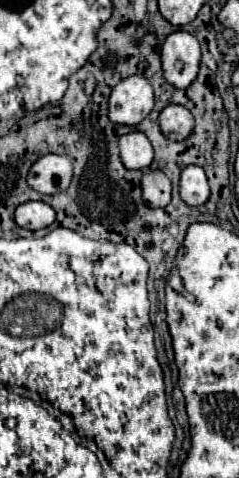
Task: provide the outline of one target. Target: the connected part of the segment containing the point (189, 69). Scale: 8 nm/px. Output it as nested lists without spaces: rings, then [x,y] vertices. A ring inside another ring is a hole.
[[[172,32],[162,44],[164,78],[174,88],[188,88],[200,66],[200,44],[188,32]]]

